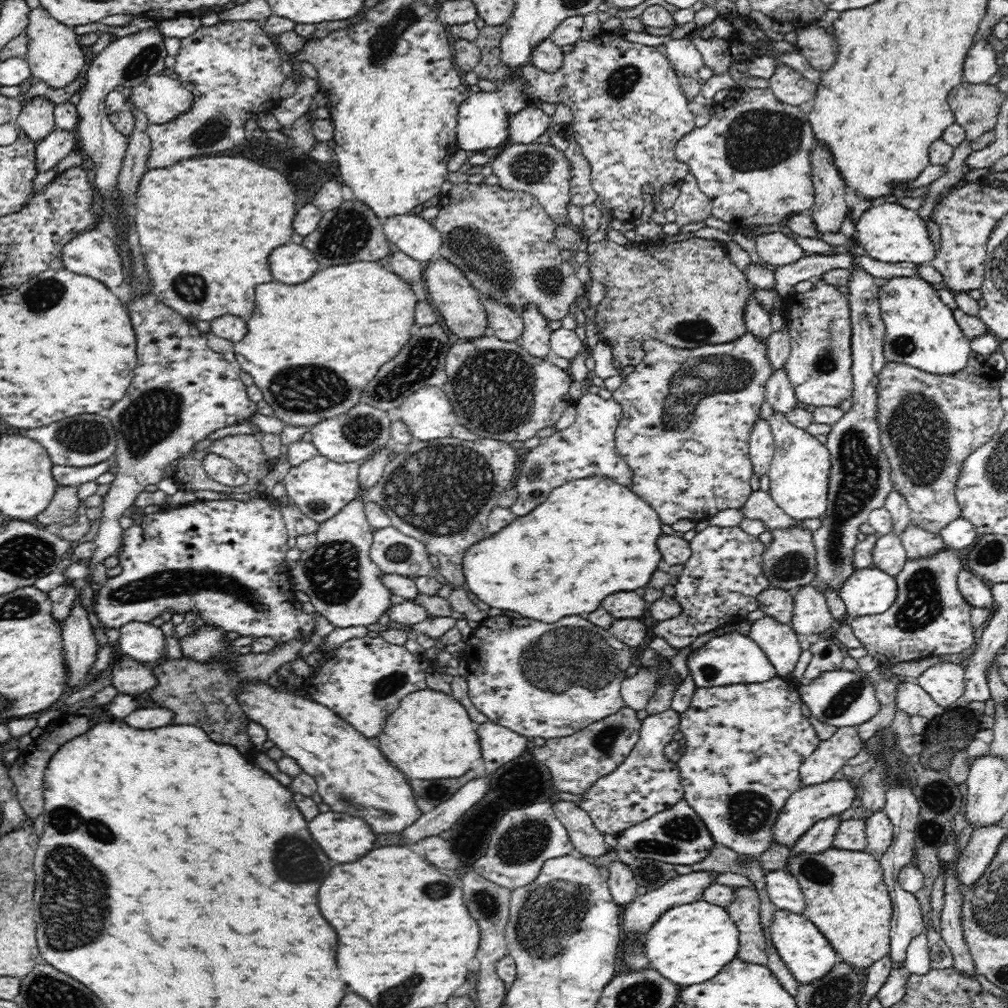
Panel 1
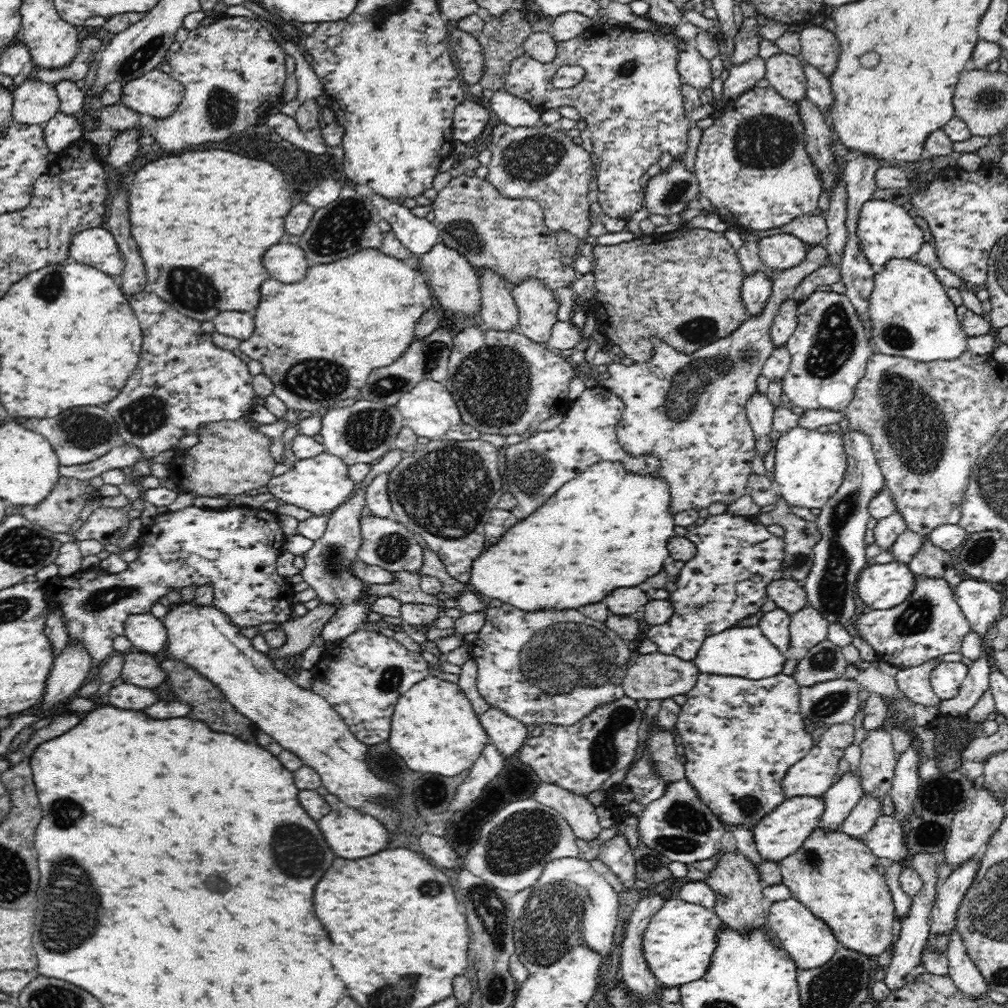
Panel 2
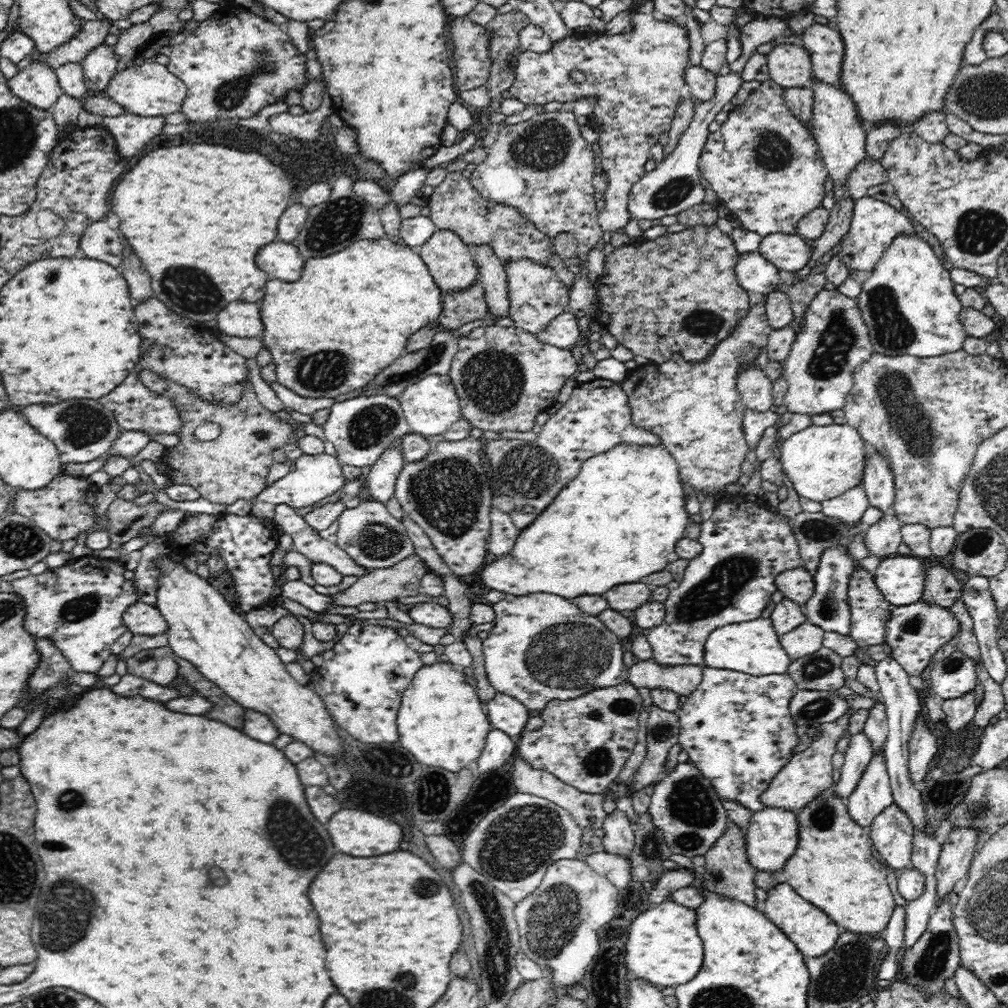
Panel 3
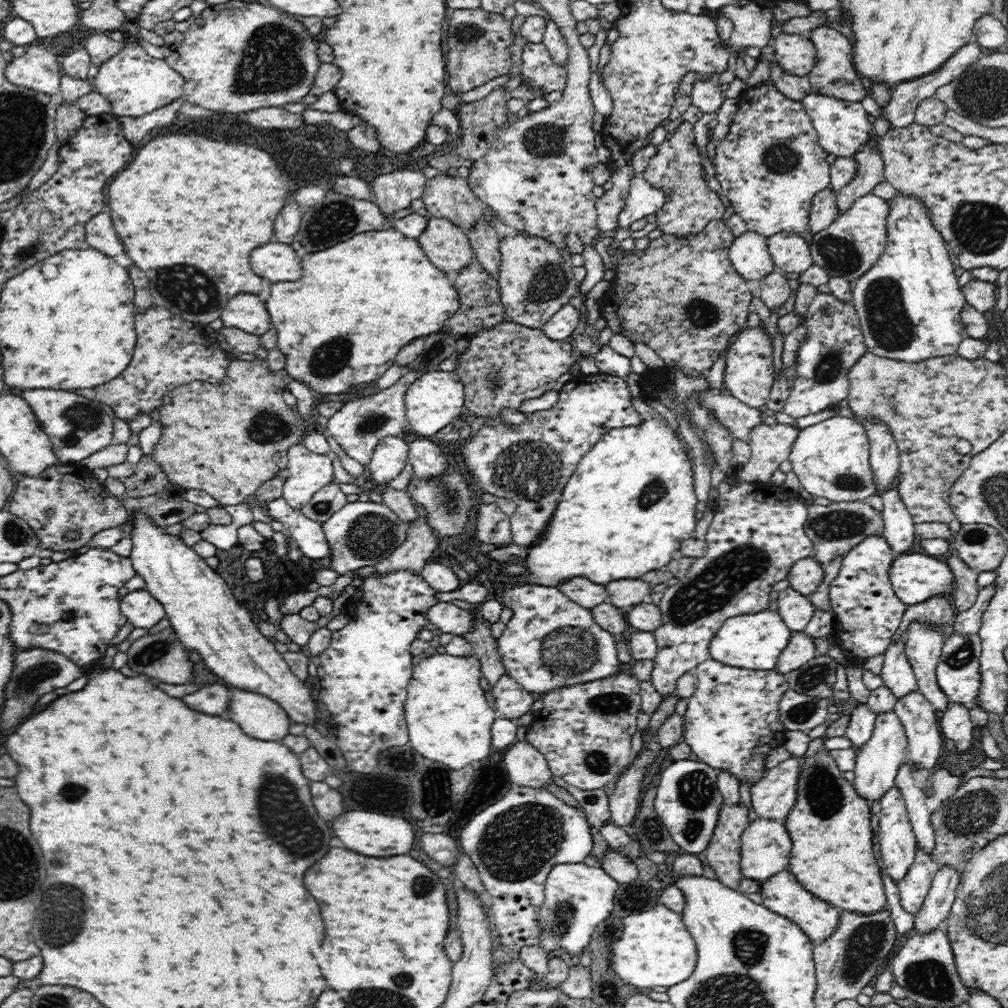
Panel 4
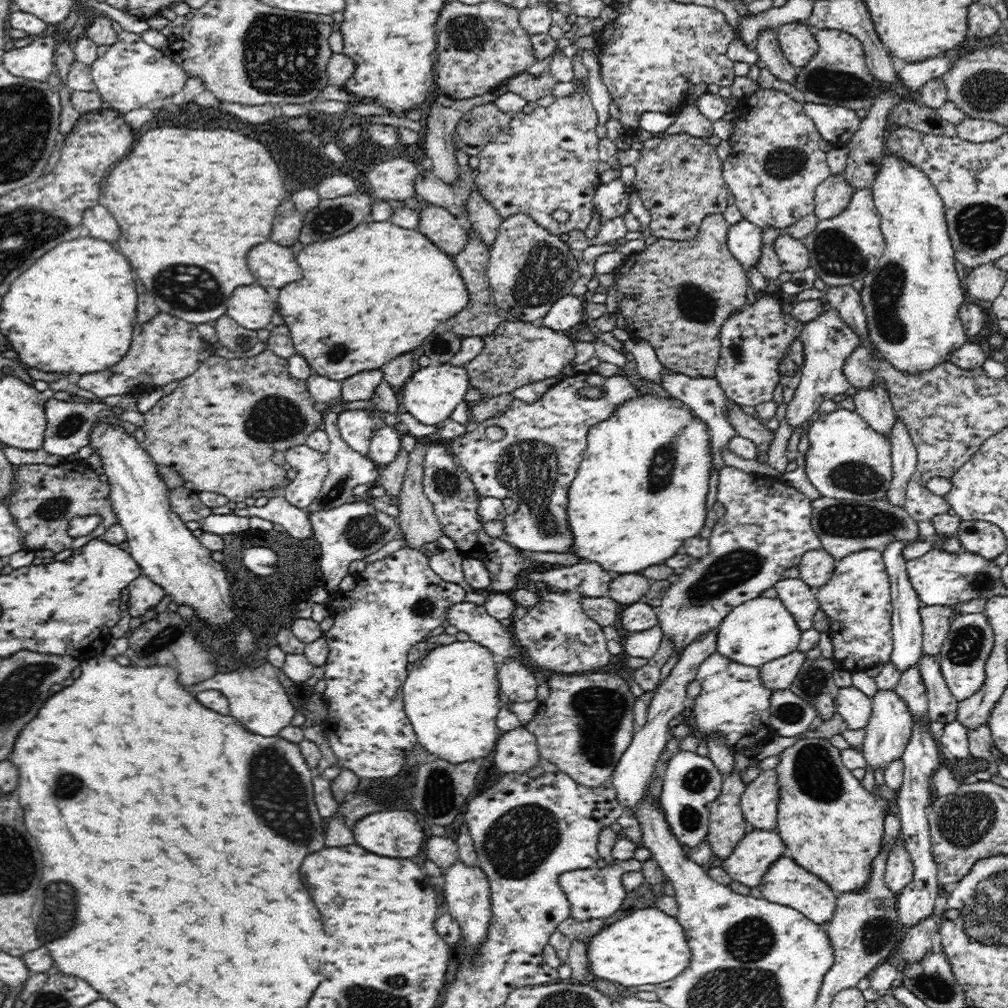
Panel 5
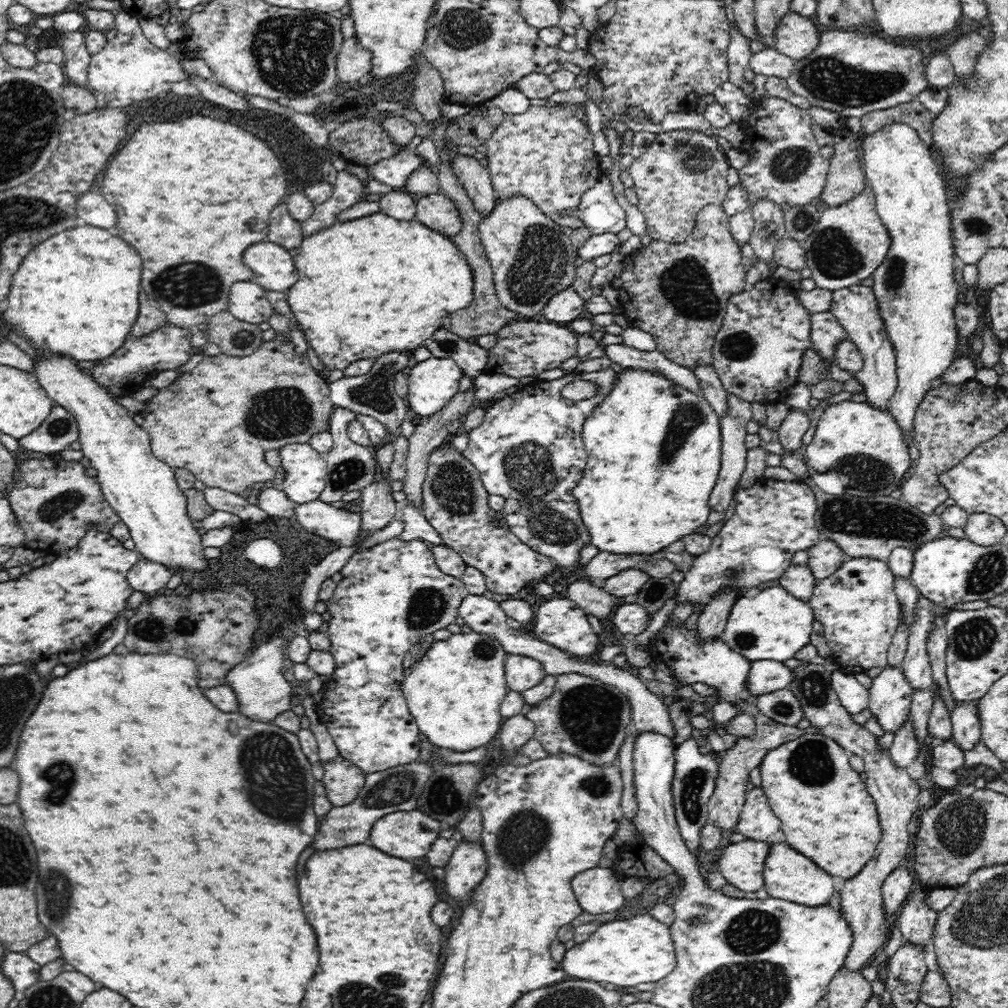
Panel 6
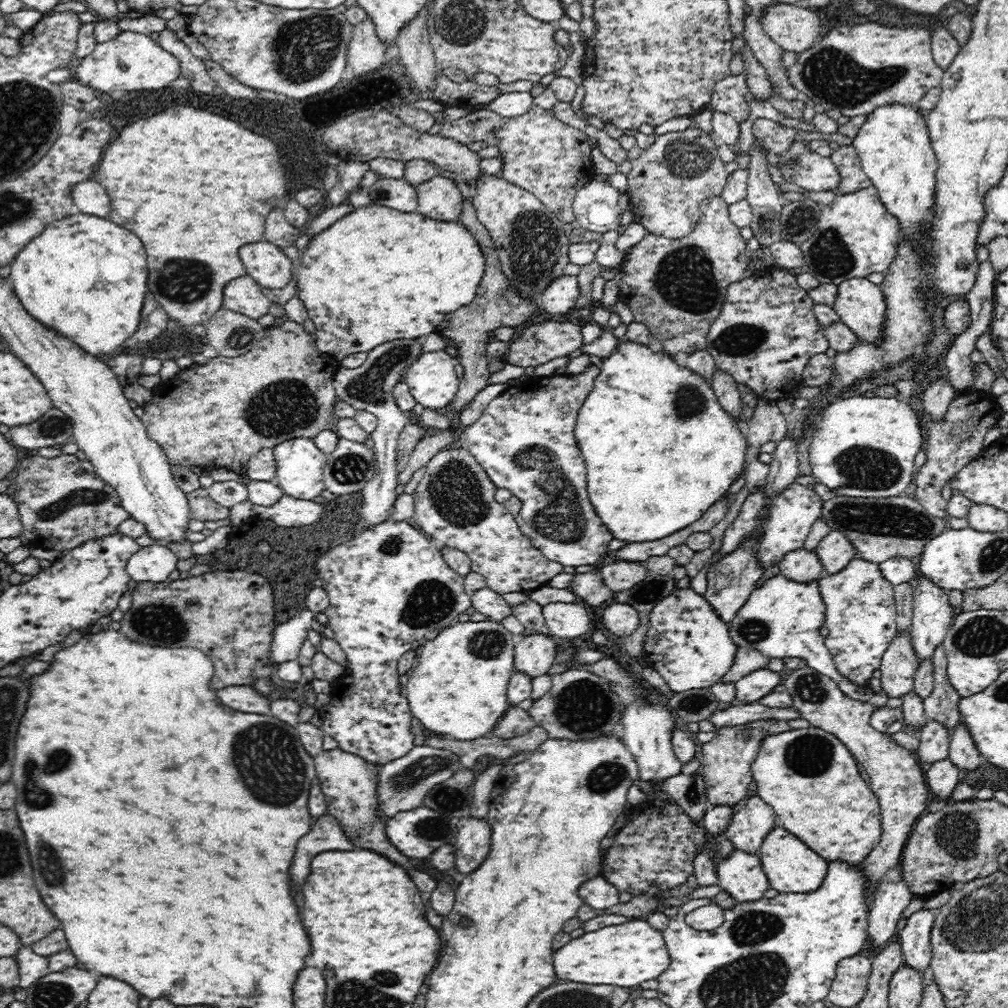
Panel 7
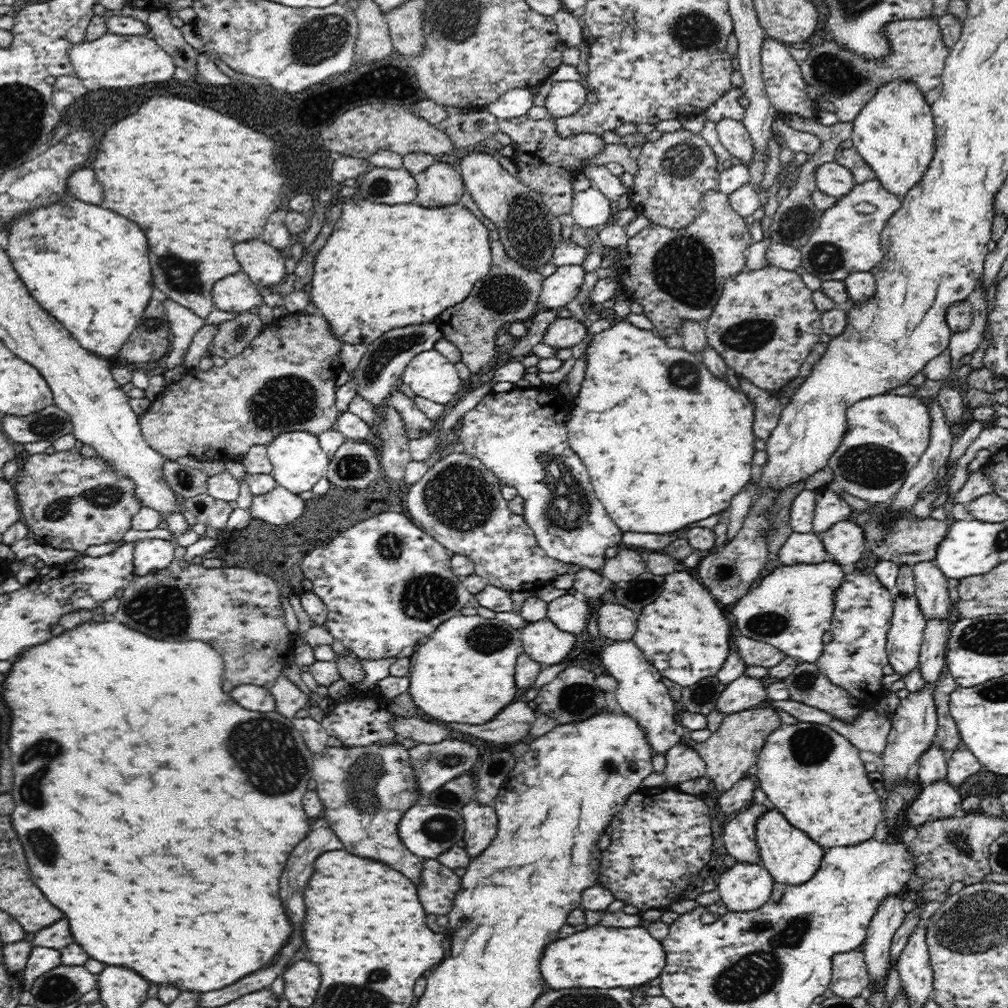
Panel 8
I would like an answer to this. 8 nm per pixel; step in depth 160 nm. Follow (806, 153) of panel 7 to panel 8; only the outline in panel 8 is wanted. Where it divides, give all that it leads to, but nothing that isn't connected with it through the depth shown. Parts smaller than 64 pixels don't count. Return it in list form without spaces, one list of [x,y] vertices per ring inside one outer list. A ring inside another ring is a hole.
[[[835,161],[818,166],[815,169],[814,181],[818,190],[837,198],[850,192],[855,185],[851,171]]]

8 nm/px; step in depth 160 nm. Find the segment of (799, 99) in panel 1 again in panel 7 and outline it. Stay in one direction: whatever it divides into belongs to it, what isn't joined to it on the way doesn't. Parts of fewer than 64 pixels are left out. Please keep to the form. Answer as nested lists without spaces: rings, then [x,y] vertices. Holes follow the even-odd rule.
[[[776,3],[759,17],[764,32],[783,51],[802,54],[820,40],[820,19],[808,6]]]

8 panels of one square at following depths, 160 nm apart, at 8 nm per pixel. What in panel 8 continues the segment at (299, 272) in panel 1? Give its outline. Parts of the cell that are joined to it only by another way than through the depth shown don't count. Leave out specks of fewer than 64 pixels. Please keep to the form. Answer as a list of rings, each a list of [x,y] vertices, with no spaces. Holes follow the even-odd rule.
[[[250,240],[234,246],[241,271],[260,288],[280,284],[286,278],[285,255],[263,240]]]

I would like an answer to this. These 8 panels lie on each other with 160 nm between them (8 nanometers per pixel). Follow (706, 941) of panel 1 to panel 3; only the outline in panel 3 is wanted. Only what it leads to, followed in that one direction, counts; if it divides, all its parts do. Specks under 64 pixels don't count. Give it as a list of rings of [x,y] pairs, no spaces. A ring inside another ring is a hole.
[[[666,900],[640,913],[629,928],[625,957],[630,975],[640,976],[650,985],[665,989],[676,988],[698,974],[705,950],[697,929],[696,909]]]

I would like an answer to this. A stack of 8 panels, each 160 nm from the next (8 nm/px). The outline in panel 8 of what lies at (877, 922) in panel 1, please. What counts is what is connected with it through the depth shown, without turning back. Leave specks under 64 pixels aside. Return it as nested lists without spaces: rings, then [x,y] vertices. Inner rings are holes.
[[[798,721],[797,724],[781,726],[766,737],[759,750],[754,774],[772,808],[782,813],[790,825],[804,831],[812,841],[825,849],[856,846],[872,839],[877,824],[883,820],[882,796],[871,786],[868,772],[858,754],[859,748],[833,728]]]

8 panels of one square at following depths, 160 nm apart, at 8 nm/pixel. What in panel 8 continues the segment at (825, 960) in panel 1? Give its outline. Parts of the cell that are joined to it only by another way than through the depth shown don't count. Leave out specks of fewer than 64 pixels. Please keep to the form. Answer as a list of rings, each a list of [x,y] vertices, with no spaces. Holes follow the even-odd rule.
[[[770,809],[759,818],[755,833],[761,863],[768,869],[774,882],[798,886],[808,882],[820,868],[825,848],[812,841],[804,831],[790,825],[776,809]]]

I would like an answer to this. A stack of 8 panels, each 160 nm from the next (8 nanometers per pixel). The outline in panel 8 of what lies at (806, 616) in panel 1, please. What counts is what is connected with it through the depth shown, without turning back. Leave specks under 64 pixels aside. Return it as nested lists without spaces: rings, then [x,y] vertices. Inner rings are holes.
[[[742,675],[719,694],[715,708],[725,715],[755,708],[767,697],[767,678]]]

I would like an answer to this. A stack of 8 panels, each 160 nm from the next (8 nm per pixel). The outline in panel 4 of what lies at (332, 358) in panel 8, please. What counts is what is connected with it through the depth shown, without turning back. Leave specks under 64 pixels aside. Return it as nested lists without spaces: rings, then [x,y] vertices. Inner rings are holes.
[[[232,358],[232,362],[227,366],[227,373],[223,378],[223,383],[192,381],[176,386],[176,388],[172,388],[172,390],[168,390],[163,396],[163,405],[159,408],[162,436],[153,450],[153,459],[158,462],[162,470],[165,470],[171,482],[178,484],[179,487],[188,490],[204,490],[204,492],[212,496],[222,508],[224,506],[242,504],[242,502],[252,497],[261,484],[264,484],[264,482],[266,483],[267,480],[278,475],[279,468],[278,465],[272,461],[272,456],[278,451],[287,450],[291,446],[300,443],[303,437],[311,431],[306,430],[306,427],[304,427],[304,419],[302,419],[298,413],[293,412],[290,407],[284,403],[283,394],[288,390],[286,384],[284,384],[284,376],[286,375],[286,369],[281,369],[275,373],[268,371],[267,359],[247,361],[244,359]]]

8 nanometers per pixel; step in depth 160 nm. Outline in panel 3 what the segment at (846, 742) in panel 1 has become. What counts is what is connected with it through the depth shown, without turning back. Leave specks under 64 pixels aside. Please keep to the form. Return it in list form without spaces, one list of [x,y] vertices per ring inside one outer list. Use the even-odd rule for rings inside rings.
[[[857,696],[846,713],[832,722],[825,723],[817,732],[814,732],[810,747],[794,754],[790,762],[772,779],[770,788],[761,795],[763,804],[768,807],[785,808],[786,810],[801,810],[809,802],[812,802],[812,799],[820,796],[822,792],[830,791],[834,786],[832,774],[834,774],[835,769],[832,764],[832,756],[837,751],[836,745],[840,739],[843,736],[848,736],[849,718],[854,712],[860,709],[869,710],[873,705],[873,700],[870,697]]]

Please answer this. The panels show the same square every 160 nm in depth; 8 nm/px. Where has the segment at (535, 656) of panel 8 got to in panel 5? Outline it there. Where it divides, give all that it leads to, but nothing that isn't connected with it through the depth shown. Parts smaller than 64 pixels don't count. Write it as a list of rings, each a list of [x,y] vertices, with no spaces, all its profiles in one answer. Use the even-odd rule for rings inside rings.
[[[517,659],[498,668],[497,679],[499,691],[514,703],[536,699],[536,688],[542,677]]]

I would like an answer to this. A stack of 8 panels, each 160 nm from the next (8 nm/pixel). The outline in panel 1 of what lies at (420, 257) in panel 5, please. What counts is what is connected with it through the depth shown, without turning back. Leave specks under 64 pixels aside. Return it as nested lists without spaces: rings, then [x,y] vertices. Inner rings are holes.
[[[356,261],[344,263],[338,266],[329,266],[326,270],[320,270],[312,275],[312,278],[304,284],[286,286],[282,282],[268,282],[256,286],[256,310],[252,317],[246,319],[246,334],[242,340],[233,343],[230,358],[236,364],[238,370],[243,370],[252,376],[255,384],[263,394],[263,400],[272,408],[272,417],[282,421],[284,426],[313,427],[315,424],[337,417],[348,412],[353,406],[361,402],[361,394],[365,386],[376,376],[382,364],[390,362],[398,350],[410,340],[410,330],[414,329],[415,306],[421,294],[412,291],[412,287],[404,282],[390,269],[384,269],[380,262]]]

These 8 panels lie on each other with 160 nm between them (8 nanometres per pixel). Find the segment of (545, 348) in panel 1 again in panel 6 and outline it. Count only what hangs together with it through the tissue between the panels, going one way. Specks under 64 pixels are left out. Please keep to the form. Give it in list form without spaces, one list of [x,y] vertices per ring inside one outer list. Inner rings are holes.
[[[516,195],[498,201],[491,215],[481,220],[479,235],[490,261],[500,304],[522,319],[538,315],[576,278],[576,248],[573,242],[562,233],[561,226],[546,217],[528,198]]]

